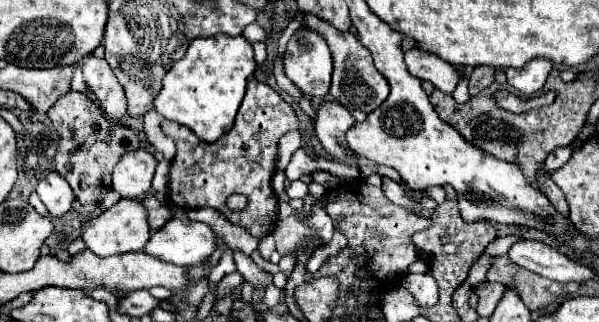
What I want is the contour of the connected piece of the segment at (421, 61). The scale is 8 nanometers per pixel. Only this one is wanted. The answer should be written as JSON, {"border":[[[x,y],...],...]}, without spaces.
{"border":[[[411,48],[405,54],[405,64],[409,74],[413,74],[419,80],[431,82],[437,90],[445,94],[453,94],[463,74],[449,62],[437,58],[435,54],[421,52],[419,48]]]}

